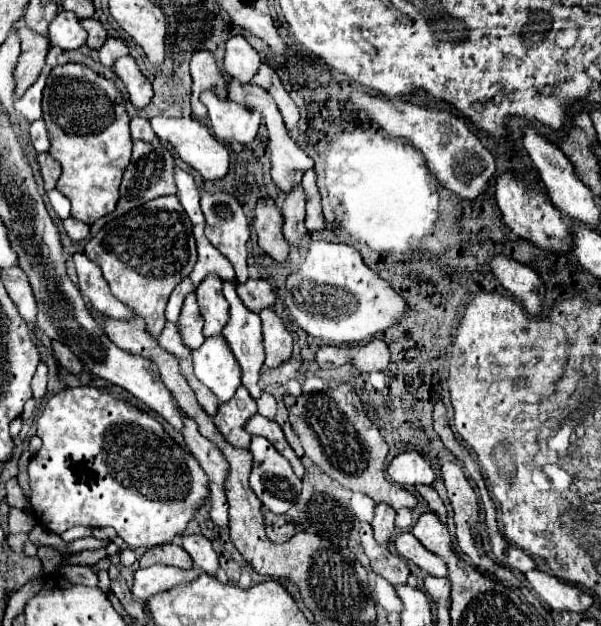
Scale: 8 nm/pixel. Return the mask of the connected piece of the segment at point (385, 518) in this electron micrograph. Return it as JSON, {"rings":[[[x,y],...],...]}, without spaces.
{"rings":[[[376,504],[376,512],[374,512],[374,518],[372,518],[372,530],[374,530],[374,538],[386,546],[392,536],[394,536],[394,508],[390,508],[388,504]]]}

